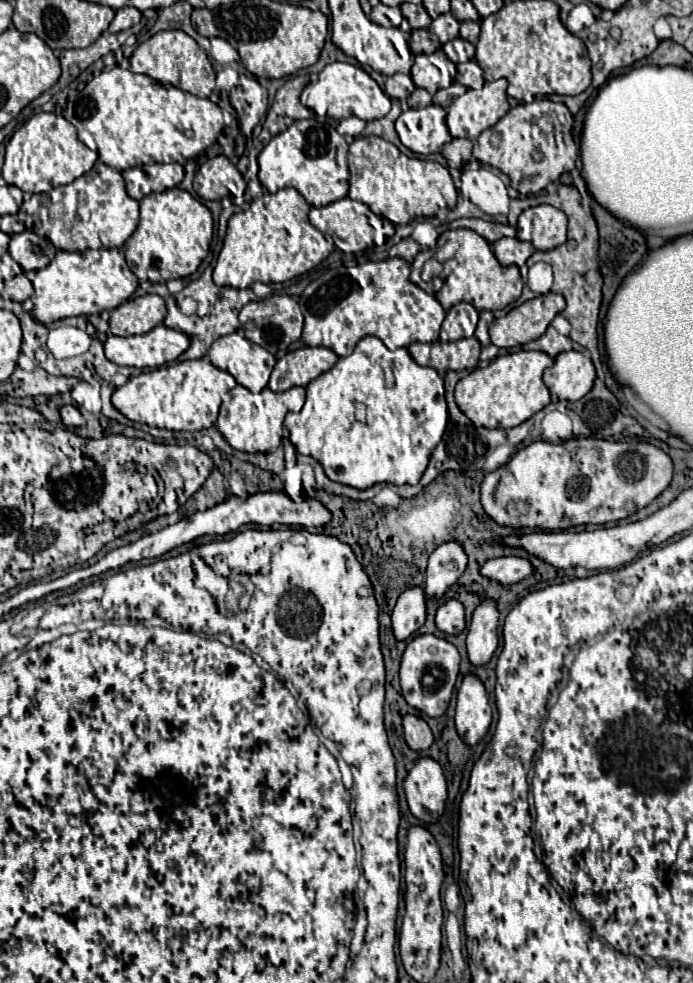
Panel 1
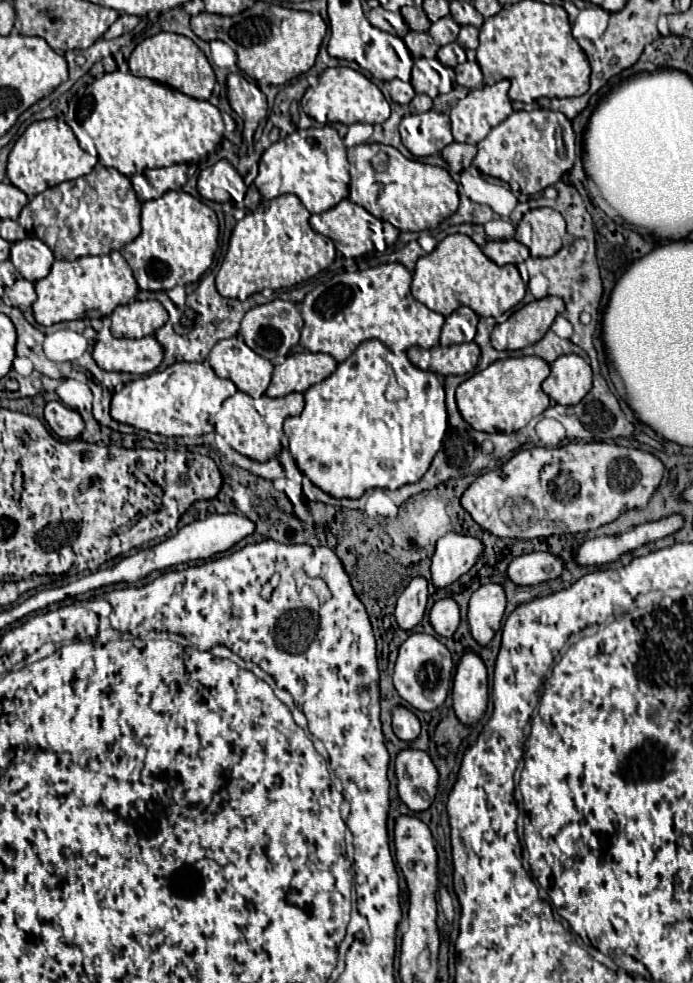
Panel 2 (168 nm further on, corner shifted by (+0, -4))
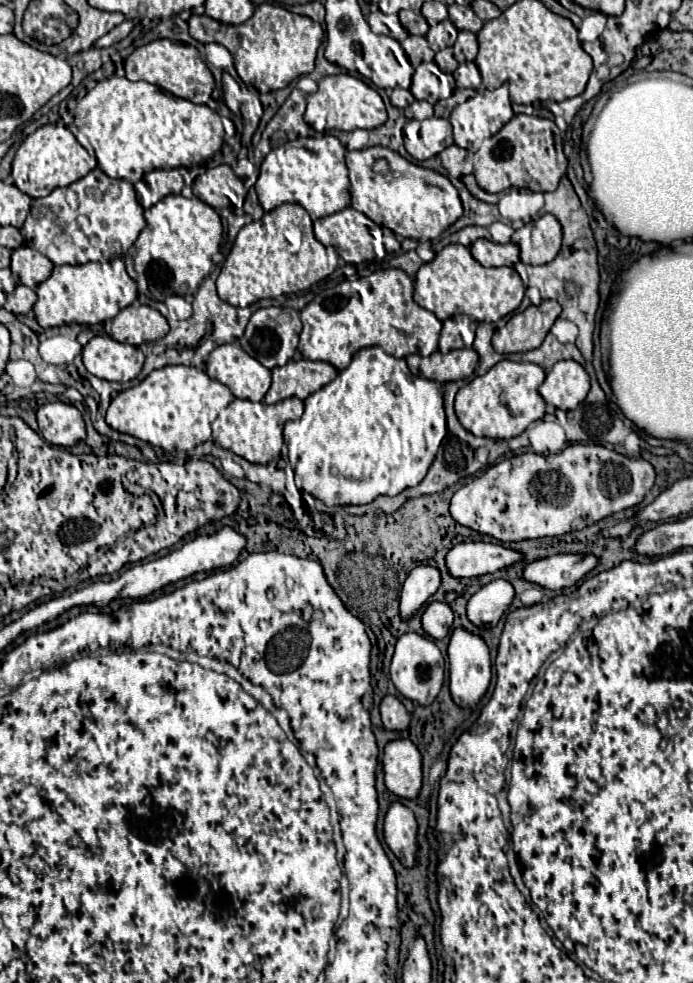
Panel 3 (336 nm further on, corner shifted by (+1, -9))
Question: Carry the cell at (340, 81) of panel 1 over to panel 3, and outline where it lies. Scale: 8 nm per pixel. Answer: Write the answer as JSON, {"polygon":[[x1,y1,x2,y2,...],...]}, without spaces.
{"polygon":[[340,74,340,76,324,76,318,82,318,92,308,96,308,108,304,112,304,120,318,132,324,130,346,130,352,132,356,128,372,130,378,128,380,124,386,122,386,108,380,98,380,94,370,88,366,82,350,76,350,74]]}

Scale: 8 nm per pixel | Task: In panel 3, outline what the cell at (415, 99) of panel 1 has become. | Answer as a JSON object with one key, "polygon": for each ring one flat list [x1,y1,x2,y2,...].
{"polygon":[[416,100,404,109,404,115,408,119,426,120,432,116,432,104,426,100]]}

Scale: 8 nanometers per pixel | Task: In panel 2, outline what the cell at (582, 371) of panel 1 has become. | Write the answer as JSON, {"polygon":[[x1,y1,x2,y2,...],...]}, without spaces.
{"polygon":[[561,355,551,363,551,375,543,381,543,391,559,405,577,405,591,389,591,365,579,355]]}

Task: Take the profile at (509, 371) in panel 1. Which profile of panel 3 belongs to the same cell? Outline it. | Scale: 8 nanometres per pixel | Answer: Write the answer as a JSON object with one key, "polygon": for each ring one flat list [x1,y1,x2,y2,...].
{"polygon":[[500,360,486,374,476,376,456,394,456,416,460,424,474,436,488,436,510,440,522,434,530,422,544,418,546,402,538,388,544,382,546,372,538,364]]}

